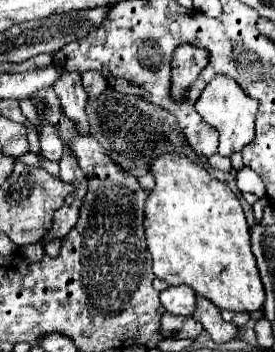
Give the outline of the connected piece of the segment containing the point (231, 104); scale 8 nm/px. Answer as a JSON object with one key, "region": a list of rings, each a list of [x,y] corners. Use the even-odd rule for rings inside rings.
{"region":[[[216,76],[210,82],[210,86],[206,86],[204,92],[200,94],[196,102],[196,110],[208,126],[218,130],[218,136],[220,136],[218,154],[220,156],[230,156],[234,152],[240,152],[246,144],[254,140],[254,116],[258,112],[258,102],[248,98],[232,78]]]}

